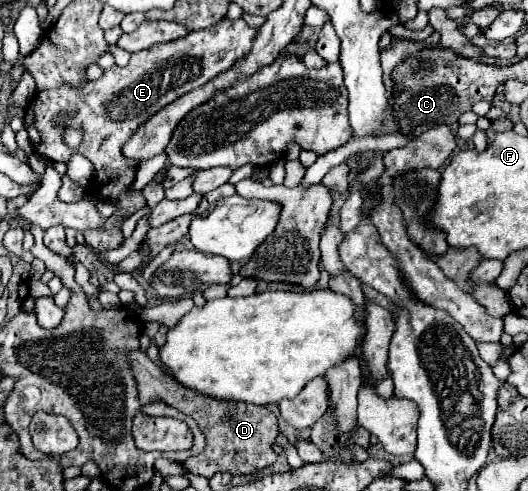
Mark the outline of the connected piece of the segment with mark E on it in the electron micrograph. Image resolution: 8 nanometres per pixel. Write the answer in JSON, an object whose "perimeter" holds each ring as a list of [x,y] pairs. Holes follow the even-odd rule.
{"perimeter":[[[224,18],[220,24],[216,24],[208,30],[190,32],[188,36],[182,36],[182,38],[172,40],[168,44],[156,44],[148,50],[140,50],[140,52],[132,54],[130,64],[126,68],[114,66],[114,68],[106,70],[100,80],[88,82],[84,88],[62,86],[58,90],[50,90],[48,94],[36,94],[30,100],[30,104],[26,108],[26,116],[24,116],[24,128],[28,130],[28,138],[32,142],[34,152],[42,158],[50,156],[50,160],[54,160],[54,162],[68,162],[72,154],[86,156],[94,164],[92,184],[99,189],[99,192],[90,192],[94,198],[114,202],[116,212],[122,212],[122,210],[124,212],[136,212],[136,210],[144,208],[146,200],[144,200],[142,192],[132,192],[134,174],[136,174],[138,164],[136,164],[136,160],[124,158],[120,148],[134,134],[134,130],[142,122],[146,122],[148,116],[152,116],[154,112],[158,112],[166,104],[174,102],[178,96],[184,96],[186,92],[204,86],[208,80],[218,76],[220,72],[226,72],[228,68],[232,68],[240,58],[244,58],[252,50],[252,42],[254,42],[256,36],[258,36],[258,30],[250,28],[244,20],[232,22],[232,20]],[[66,128],[82,128],[84,130],[84,136],[82,136],[82,142],[80,142],[78,148],[66,146],[66,142],[64,142],[64,130]]]}

